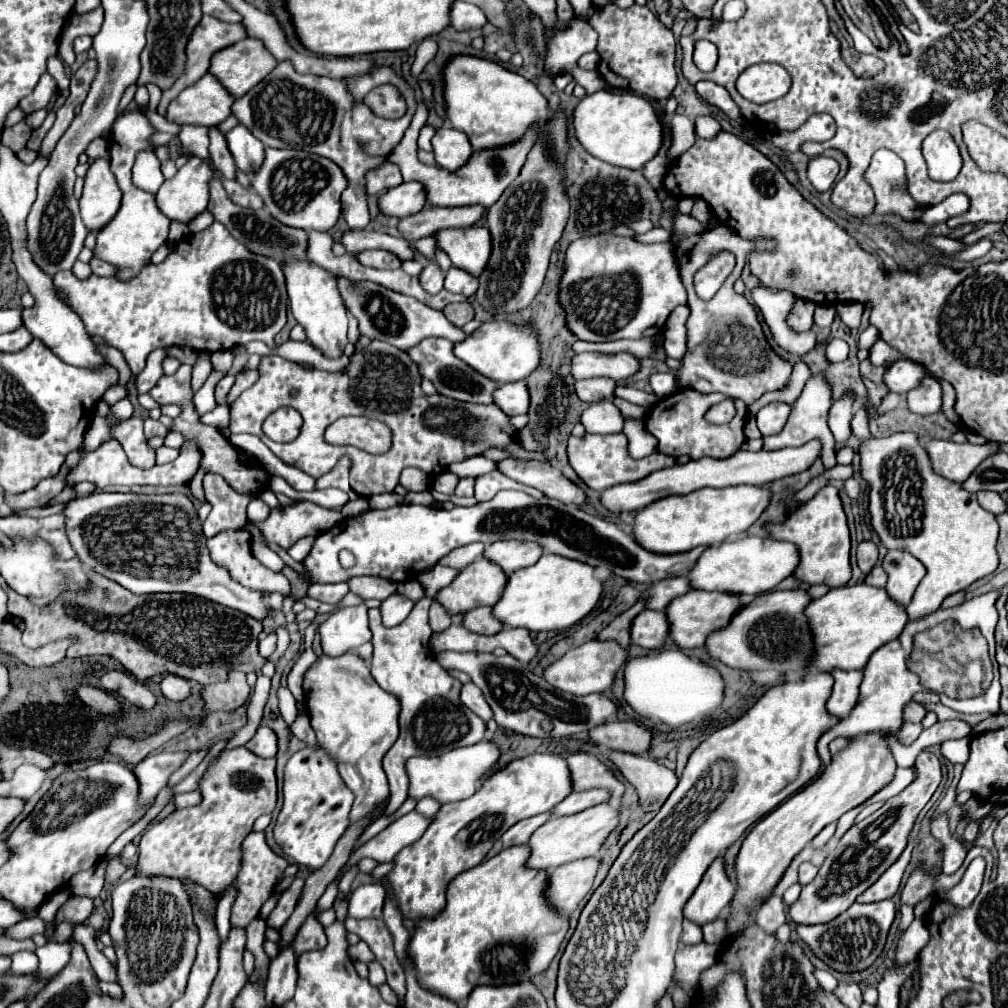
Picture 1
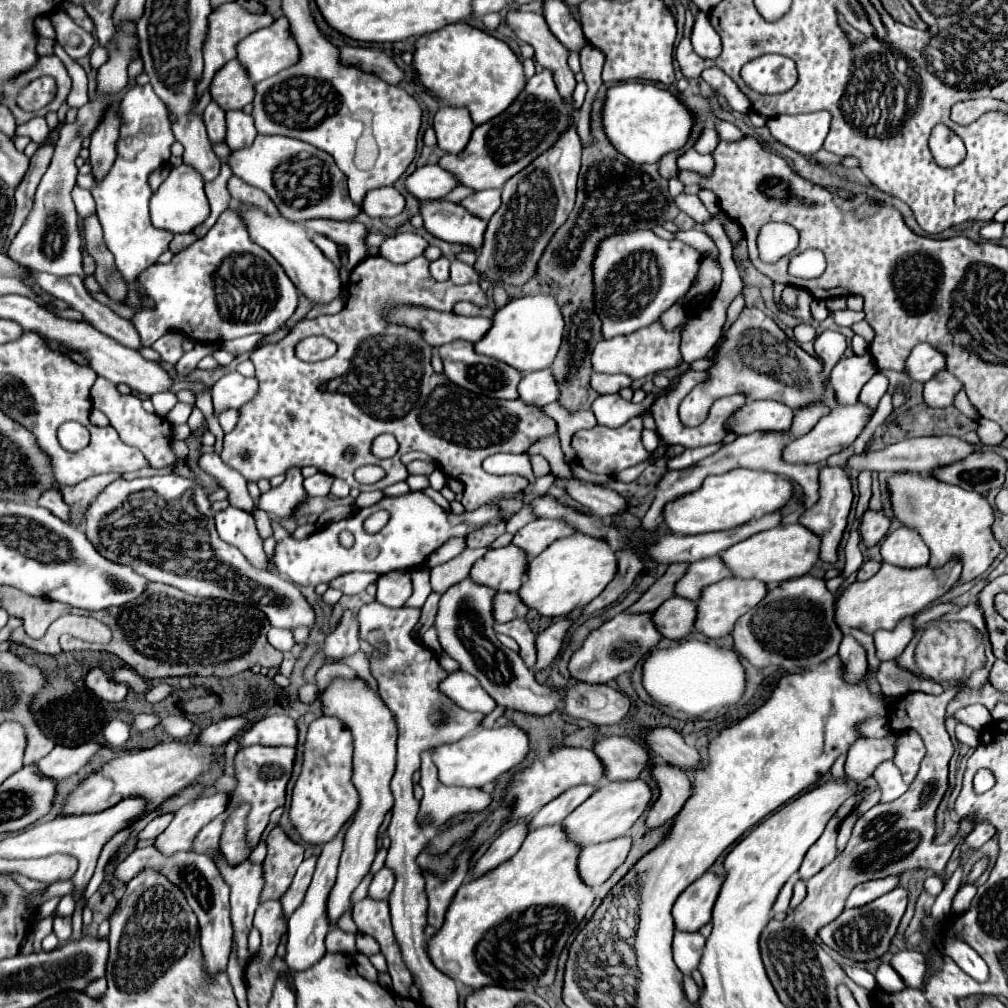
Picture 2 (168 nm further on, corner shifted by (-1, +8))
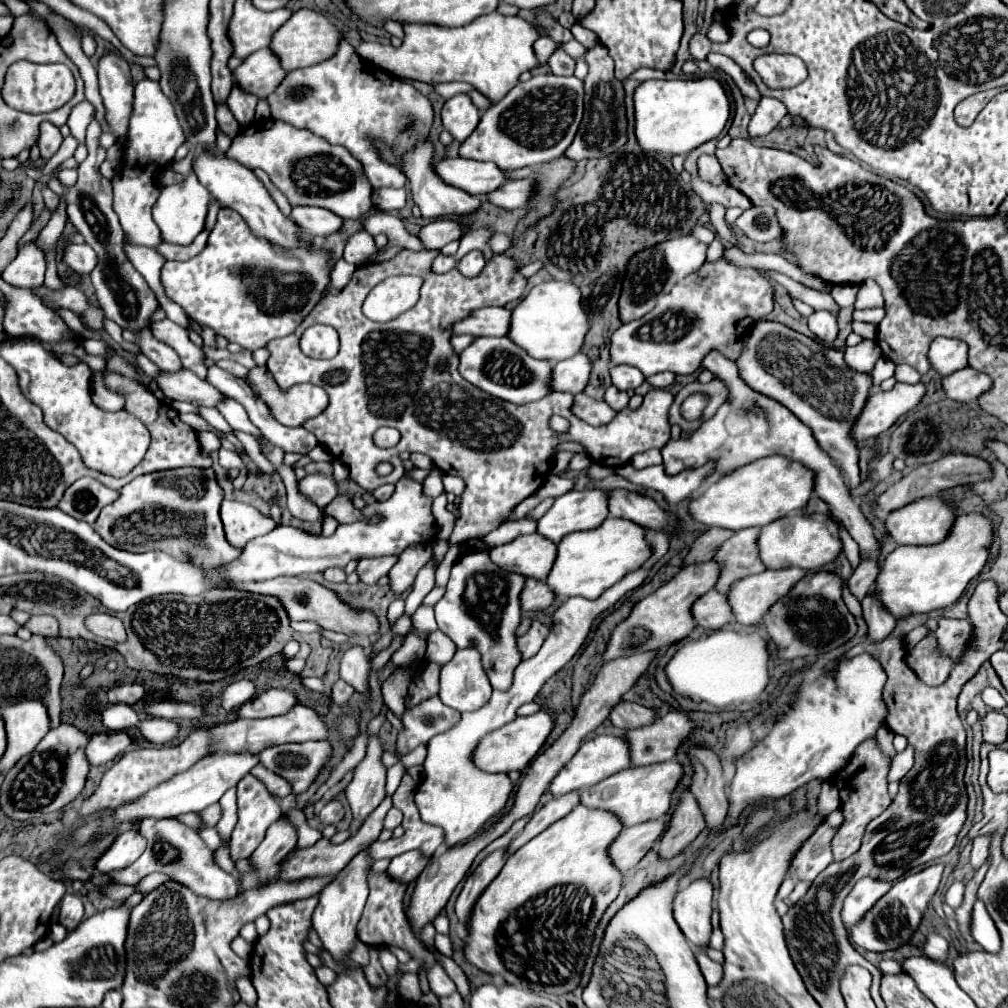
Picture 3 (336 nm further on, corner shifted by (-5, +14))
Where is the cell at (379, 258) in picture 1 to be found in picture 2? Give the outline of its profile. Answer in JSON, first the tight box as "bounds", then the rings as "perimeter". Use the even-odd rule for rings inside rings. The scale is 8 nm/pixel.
{"bounds":[381,233,429,263],"perimeter":[[[399,233],[391,239],[385,239],[381,243],[381,255],[393,263],[407,263],[419,255],[423,255],[423,251],[429,247],[427,239],[423,239],[417,233]]]}

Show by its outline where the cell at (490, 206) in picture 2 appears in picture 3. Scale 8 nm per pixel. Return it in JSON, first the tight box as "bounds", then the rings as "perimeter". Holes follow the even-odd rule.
{"bounds":[485,179,531,211],"perimeter":[[[521,179],[521,181],[509,181],[497,187],[495,191],[487,193],[485,199],[493,203],[495,207],[501,207],[505,211],[519,209],[527,205],[527,197],[531,197],[531,179]]]}

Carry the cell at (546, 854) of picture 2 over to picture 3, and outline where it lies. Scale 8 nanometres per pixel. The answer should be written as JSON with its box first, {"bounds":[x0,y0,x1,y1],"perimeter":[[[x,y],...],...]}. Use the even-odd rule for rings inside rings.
{"bounds":[463,805,621,995],"perimeter":[[[577,805],[569,815],[549,825],[513,855],[509,855],[501,873],[489,883],[471,909],[467,937],[463,939],[465,959],[493,977],[503,977],[503,981],[509,985],[523,987],[523,983],[527,983],[535,993],[563,995],[573,991],[581,979],[591,933],[621,889],[621,873],[607,857],[607,845],[619,835],[619,831],[621,825],[611,813]],[[527,901],[529,909],[519,909]]]}

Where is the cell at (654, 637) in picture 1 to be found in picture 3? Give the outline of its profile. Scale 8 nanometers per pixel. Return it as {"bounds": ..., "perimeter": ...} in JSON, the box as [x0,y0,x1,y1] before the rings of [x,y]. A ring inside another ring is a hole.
{"bounds":[691,591,731,629],"perimeter":[[[709,591],[691,605],[691,617],[697,627],[721,629],[731,621],[731,609],[725,595]]]}

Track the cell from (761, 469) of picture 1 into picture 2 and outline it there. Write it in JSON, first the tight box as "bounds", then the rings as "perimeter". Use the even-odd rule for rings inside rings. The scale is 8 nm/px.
{"bounds":[783,401,875,463],"perimeter":[[[857,401],[851,407],[833,407],[831,413],[827,417],[823,417],[807,435],[801,435],[799,439],[791,441],[785,449],[783,449],[783,459],[787,463],[819,463],[819,461],[827,461],[831,455],[841,453],[843,449],[851,447],[853,441],[859,437],[859,433],[865,429],[865,425],[869,423],[869,419],[873,417],[875,409],[867,407],[865,403]]]}

